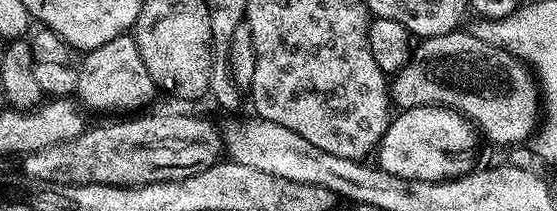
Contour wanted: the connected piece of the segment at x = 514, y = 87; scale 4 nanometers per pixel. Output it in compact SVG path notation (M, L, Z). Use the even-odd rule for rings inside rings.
M463 29L450 34L423 39L413 49L407 65L390 82L393 103L400 110L415 106L446 106L471 120L485 139L508 146L520 142L533 133L538 122L538 88L528 66L500 46L483 43Z

